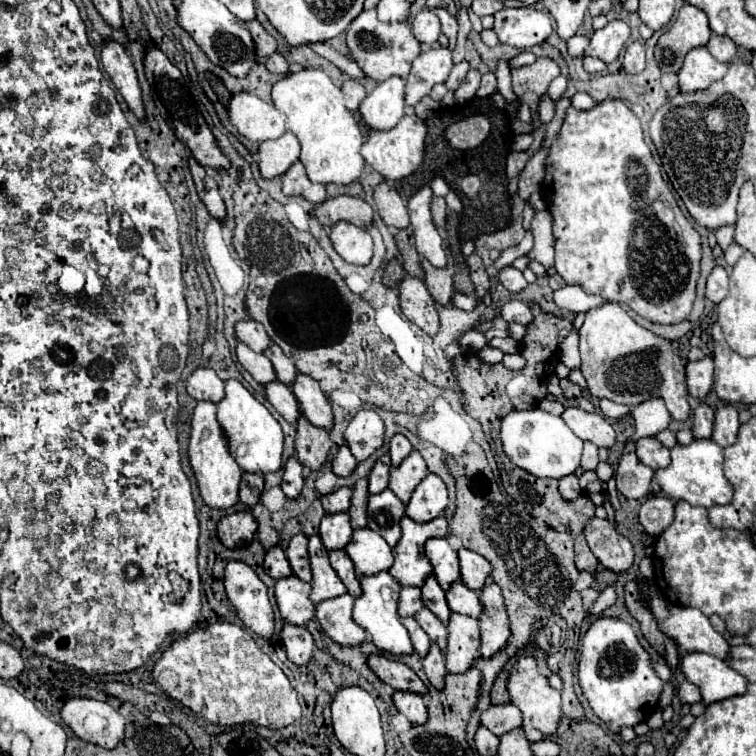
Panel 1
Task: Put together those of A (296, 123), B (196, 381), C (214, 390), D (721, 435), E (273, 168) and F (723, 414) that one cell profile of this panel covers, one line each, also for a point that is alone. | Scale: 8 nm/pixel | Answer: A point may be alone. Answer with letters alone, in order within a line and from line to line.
A
B C
D F
E

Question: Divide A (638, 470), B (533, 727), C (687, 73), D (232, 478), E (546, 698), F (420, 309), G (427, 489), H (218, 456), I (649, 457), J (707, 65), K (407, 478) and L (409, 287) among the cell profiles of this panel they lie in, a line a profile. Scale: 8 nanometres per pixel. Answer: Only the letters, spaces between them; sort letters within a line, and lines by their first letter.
A
B E
C J
D H
F L
G
I
K

